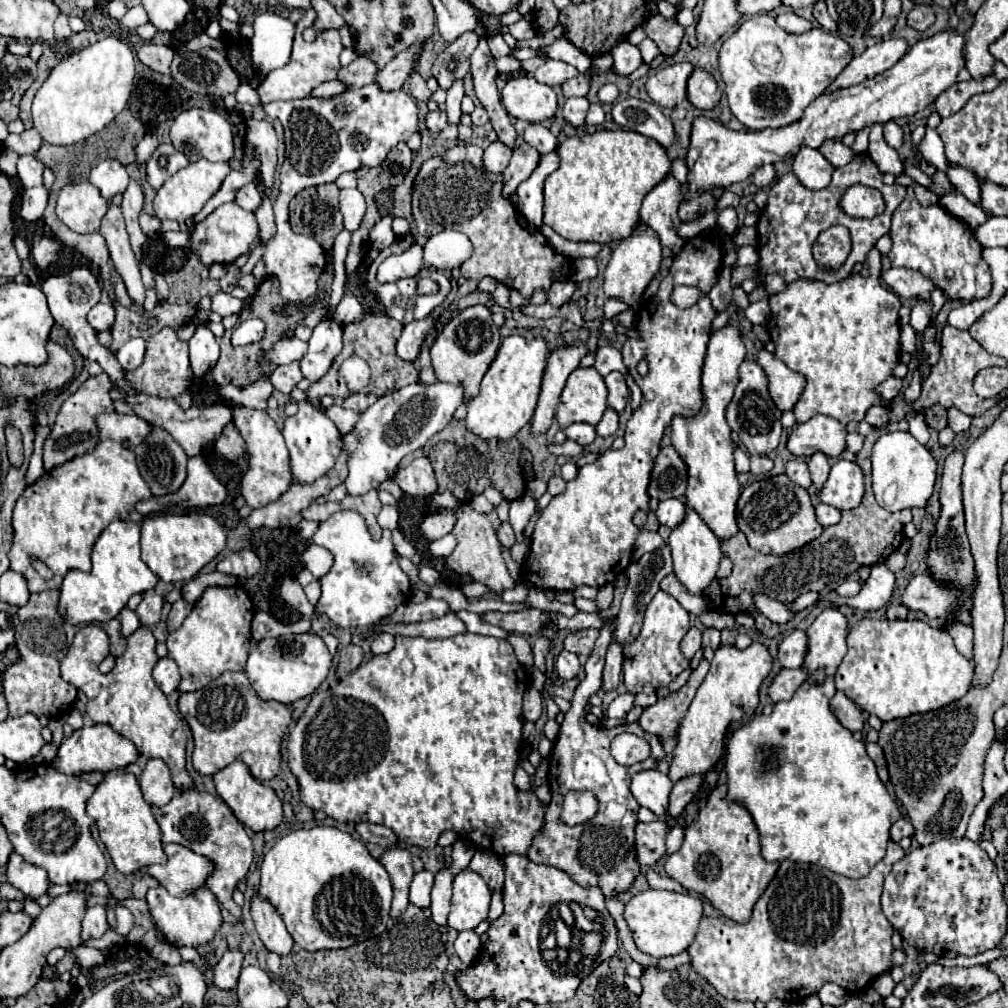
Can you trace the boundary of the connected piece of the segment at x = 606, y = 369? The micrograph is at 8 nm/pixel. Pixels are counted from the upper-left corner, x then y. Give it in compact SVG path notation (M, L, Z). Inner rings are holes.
M612 343L598 347L598 351L596 351L594 357L596 357L594 369L596 369L602 377L606 377L610 371L628 373L628 369L626 369L626 365L624 365L624 361L622 361L622 353L620 353Z

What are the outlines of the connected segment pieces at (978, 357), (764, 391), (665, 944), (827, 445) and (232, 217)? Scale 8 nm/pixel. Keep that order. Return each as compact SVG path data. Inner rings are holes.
M946 325L942 329L942 335L940 335L940 345L942 345L942 357L938 361L938 365L934 365L930 369L930 375L926 377L924 381L924 387L922 387L922 395L918 397L918 401L914 403L916 409L926 409L926 407L934 407L934 405L942 405L946 409L950 407L956 407L958 411L970 415L970 417L978 417L982 411L994 407L998 401L997 398L992 399L980 399L976 393L974 393L974 387L972 387L972 379L974 375L984 369L984 367L992 367L992 365L1002 365L1004 359L1000 357L994 357L990 355L978 341L974 341L970 337L968 331L960 331L956 327L950 327Z
M744 361L738 369L740 381L736 385L736 393L726 409L726 421L732 431L736 431L746 445L750 455L768 455L778 447L780 433L782 433L782 423L780 415L782 411L776 409L768 395L768 381L762 371L762 367L756 361Z
M646 889L634 895L624 909L624 919L634 935L636 947L652 957L668 957L686 951L696 937L702 915L704 915L702 899L692 897L688 893L658 891L658 889Z
M812 417L812 421L794 425L788 437L788 449L794 457L810 457L822 451L826 457L838 457L846 447L846 427L832 417Z
M224 203L220 207L216 207L204 221L196 223L192 233L190 233L190 245L194 249L194 253L198 255L198 259L210 267L212 263L232 263L236 261L240 255L248 253L250 247L256 243L258 237L258 223L252 211L242 209L240 205L232 203Z

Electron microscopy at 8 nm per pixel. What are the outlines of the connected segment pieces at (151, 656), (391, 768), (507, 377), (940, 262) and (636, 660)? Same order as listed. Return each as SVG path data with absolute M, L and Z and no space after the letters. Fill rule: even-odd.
M86 625L78 631L68 655L62 659L60 675L64 681L76 689L80 687L86 693L86 713L92 723L110 725L116 733L130 739L136 745L140 757L162 759L170 767L174 785L178 789L192 789L194 781L186 769L186 733L180 725L178 715L170 709L166 695L160 693L160 689L156 691L156 683L152 679L152 667L158 661L154 647L156 639L152 631L148 627L138 627L128 637L126 653L116 659L116 667L108 675L102 675L98 671L98 665L110 653L108 635L100 625Z
M460 633L448 639L424 639L424 637L402 637L396 635L396 645L392 653L374 655L368 663L360 665L348 677L338 681L334 687L324 691L316 691L312 695L310 705L304 715L290 731L288 753L290 753L290 769L298 777L300 783L300 799L312 807L314 811L324 811L334 821L342 823L378 823L392 829L400 841L406 845L418 845L424 849L434 849L442 831L454 829L462 839L478 849L486 849L496 853L496 857L506 857L508 853L526 855L532 839L544 825L544 813L548 805L538 801L536 793L520 791L514 785L514 771L520 755L520 727L522 727L522 701L520 701L520 679L518 679L518 659L514 655L512 645L506 639L484 637L476 633Z
M516 333L502 339L496 359L492 361L490 369L482 379L480 393L468 401L466 425L474 435L482 439L492 439L492 437L510 439L526 423L530 423L540 393L546 355L548 355L548 347L544 337L524 337Z
M906 189L906 197L892 217L892 249L888 253L892 267L916 269L924 277L932 277L948 301L972 301L988 297L992 289L990 269L982 259L982 245L974 239L974 231L940 205L922 207L914 189Z
M662 589L654 595L648 603L644 625L638 639L624 649L624 685L630 693L654 693L660 687L672 683L688 665L690 661L680 651L680 641L690 629L688 611L668 593Z

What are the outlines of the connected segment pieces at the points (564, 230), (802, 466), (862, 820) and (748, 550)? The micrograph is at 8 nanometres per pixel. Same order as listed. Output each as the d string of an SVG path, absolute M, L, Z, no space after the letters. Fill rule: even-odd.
M626 129L568 137L564 143L560 143L558 153L562 159L560 167L548 175L544 185L544 223L570 241L594 241L604 245L626 239L640 219L638 211L646 193L652 191L672 171L672 161L660 143Z
M790 459L786 463L786 475L790 477L792 483L808 489L812 485L812 479L810 479L810 473L808 473L808 467L806 467L806 461L804 459Z
M824 609L806 633L808 655L804 669L814 671L826 667L828 679L822 685L804 683L792 699L778 701L772 715L754 717L730 737L726 747L728 799L742 803L754 817L760 833L762 857L766 861L792 859L816 863L846 877L864 877L884 857L890 841L890 827L900 819L900 809L878 779L876 765L868 757L864 743L856 741L830 711L830 699L836 693L834 673L846 655L846 617L838 609Z
M866 421L848 423L846 427L848 427L848 431L858 431L860 435L866 437L862 451L856 455L856 463L862 467L864 481L866 481L866 493L864 493L862 503L856 509L842 511L840 523L826 527L818 539L810 541L802 549L792 551L792 555L790 553L780 555L780 557L762 555L748 545L746 535L742 531L738 531L728 541L722 541L722 553L734 563L734 569L732 569L732 575L728 579L716 579L706 589L706 595L712 601L716 611L720 611L720 613L752 611L754 609L752 595L758 591L766 593L770 597L776 597L782 603L790 603L804 589L822 591L828 583L838 581L840 575L844 579L846 575L858 571L862 565L876 565L878 561L886 561L888 559L888 547L890 547L890 553L894 553L902 545L902 539L904 539L902 527L912 517L912 513L908 509L902 509L896 513L886 511L876 503L874 493L872 493L870 455L872 455L872 447L878 441L878 437L882 435L882 431L870 427Z

